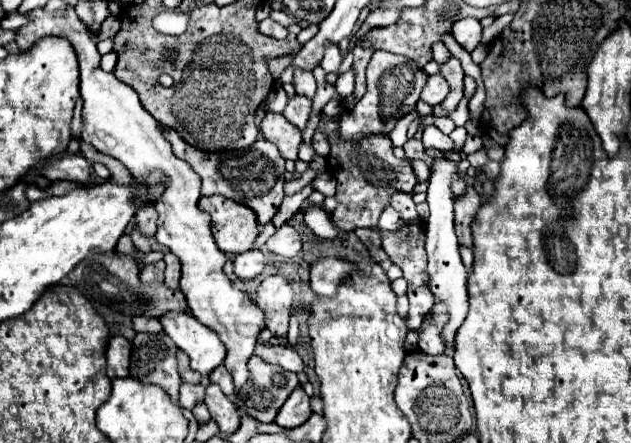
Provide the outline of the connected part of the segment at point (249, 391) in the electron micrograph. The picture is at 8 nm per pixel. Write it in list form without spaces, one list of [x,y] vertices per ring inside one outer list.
[[[257,355],[249,359],[249,379],[237,393],[237,407],[263,423],[273,423],[281,405],[299,385],[297,375],[265,363]]]

